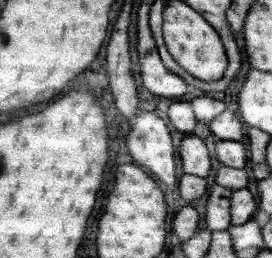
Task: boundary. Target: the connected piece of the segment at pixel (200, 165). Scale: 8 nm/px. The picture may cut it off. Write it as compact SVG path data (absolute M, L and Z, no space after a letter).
M185 134L180 141L181 172L202 178L210 172L210 158L202 140L194 134Z

